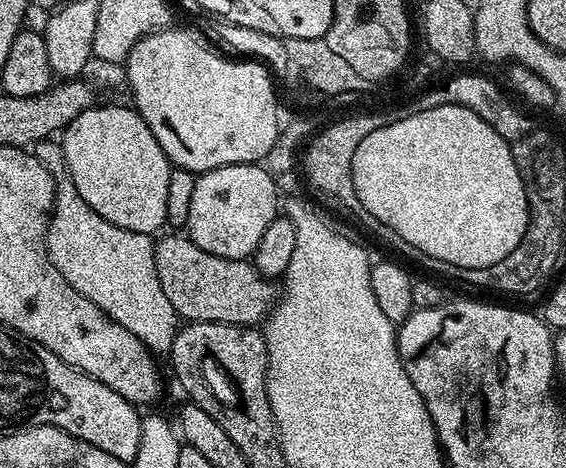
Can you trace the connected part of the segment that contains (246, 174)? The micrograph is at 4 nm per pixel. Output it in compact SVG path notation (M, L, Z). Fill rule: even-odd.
M262 164L222 165L207 173L198 174L193 187L193 200L189 202L189 219L185 226L190 237L201 251L225 259L242 261L254 254L265 227L273 223L280 212L281 194Z

